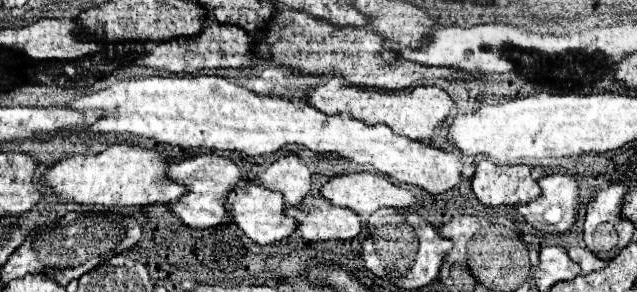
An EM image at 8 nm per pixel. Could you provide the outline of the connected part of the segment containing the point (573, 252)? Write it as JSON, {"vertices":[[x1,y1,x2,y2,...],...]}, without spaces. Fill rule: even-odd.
{"vertices":[[579,246,577,248,567,248,567,254,573,262,577,262,581,266,581,274,591,274,595,270,601,270,607,264,605,260,593,256,587,248,579,248]]}

